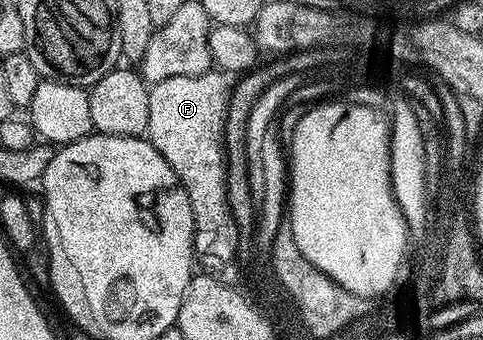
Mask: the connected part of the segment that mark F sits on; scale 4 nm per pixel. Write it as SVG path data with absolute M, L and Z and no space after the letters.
M211 69L205 75L196 77L168 77L168 81L160 81L150 87L150 100L148 101L148 129L146 135L148 142L157 149L168 161L168 165L176 173L182 187L188 193L188 201L192 205L194 215L194 228L201 240L214 243L214 253L206 255L200 249L194 249L194 257L201 274L214 278L216 275L226 273L224 259L240 259L238 255L238 226L232 213L226 206L226 156L224 154L224 136L226 130L226 105L228 102L228 83L225 78L214 81L219 75L217 70Z

